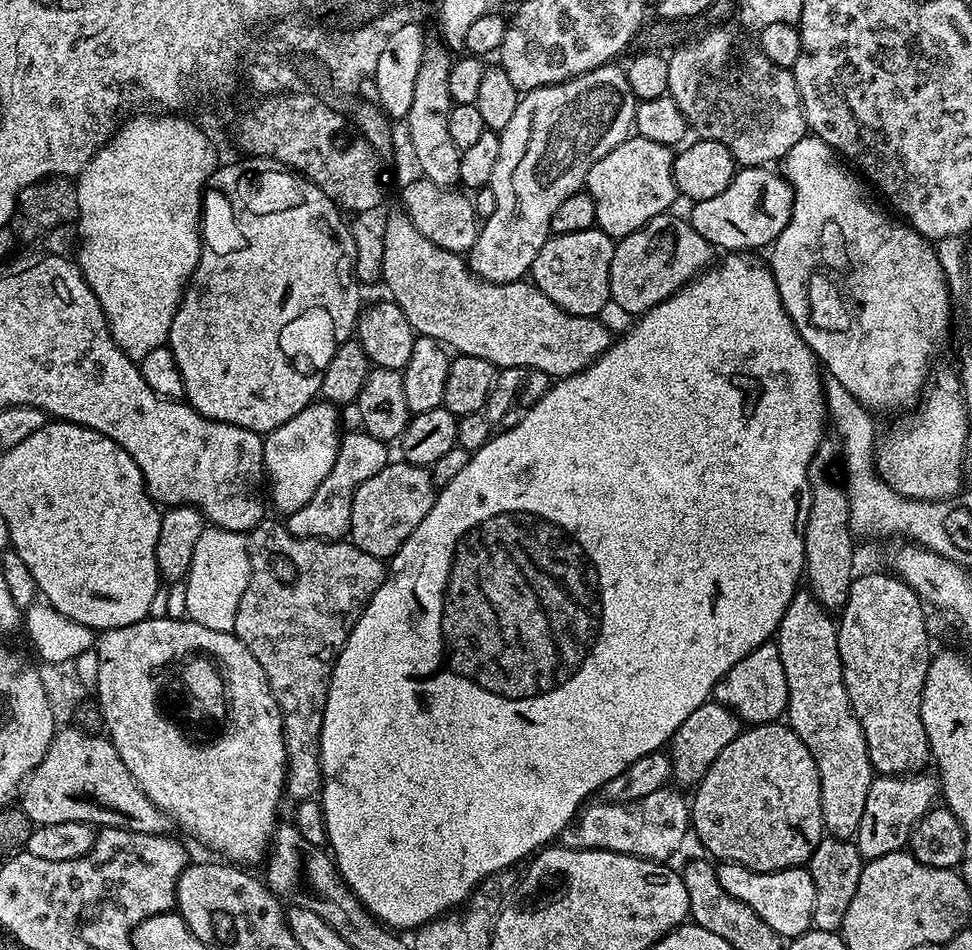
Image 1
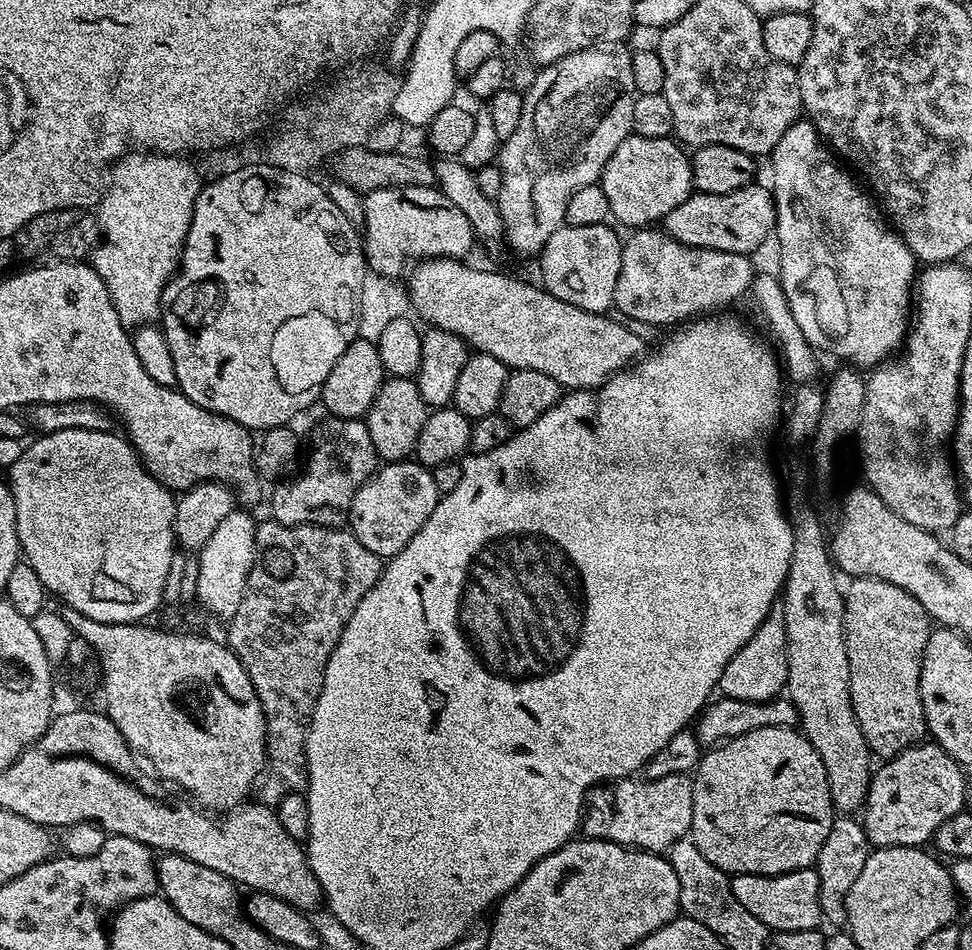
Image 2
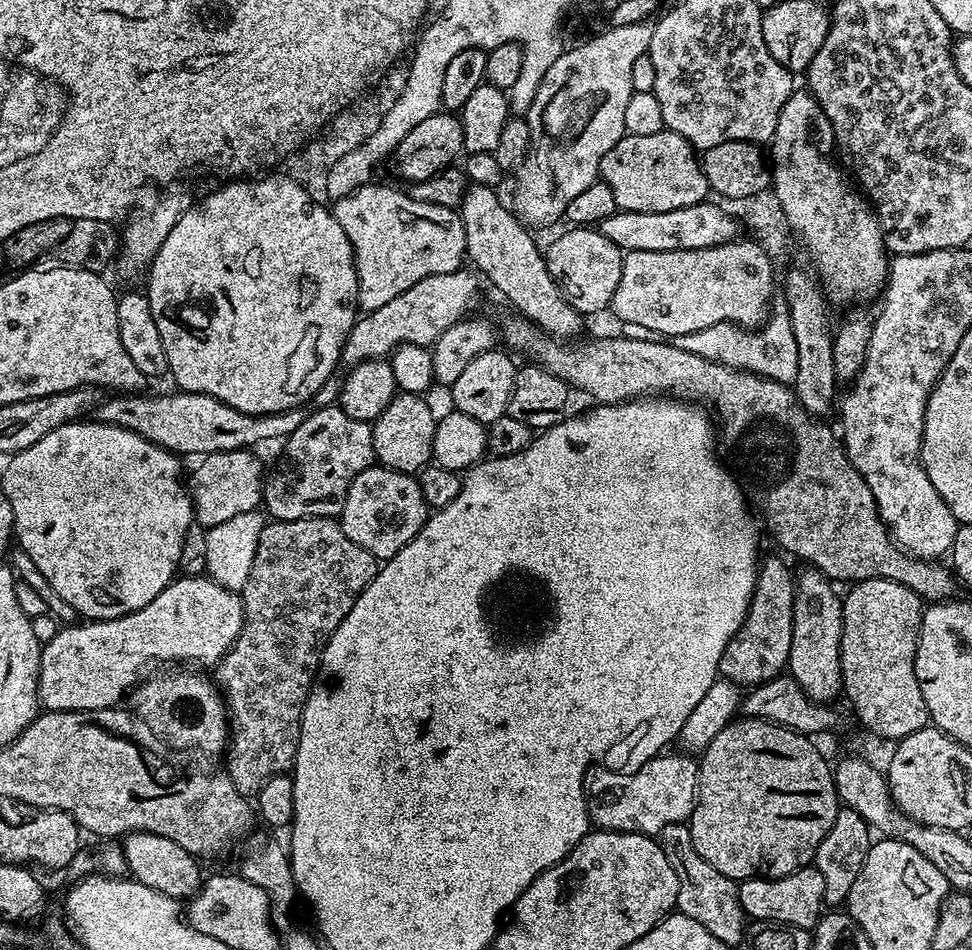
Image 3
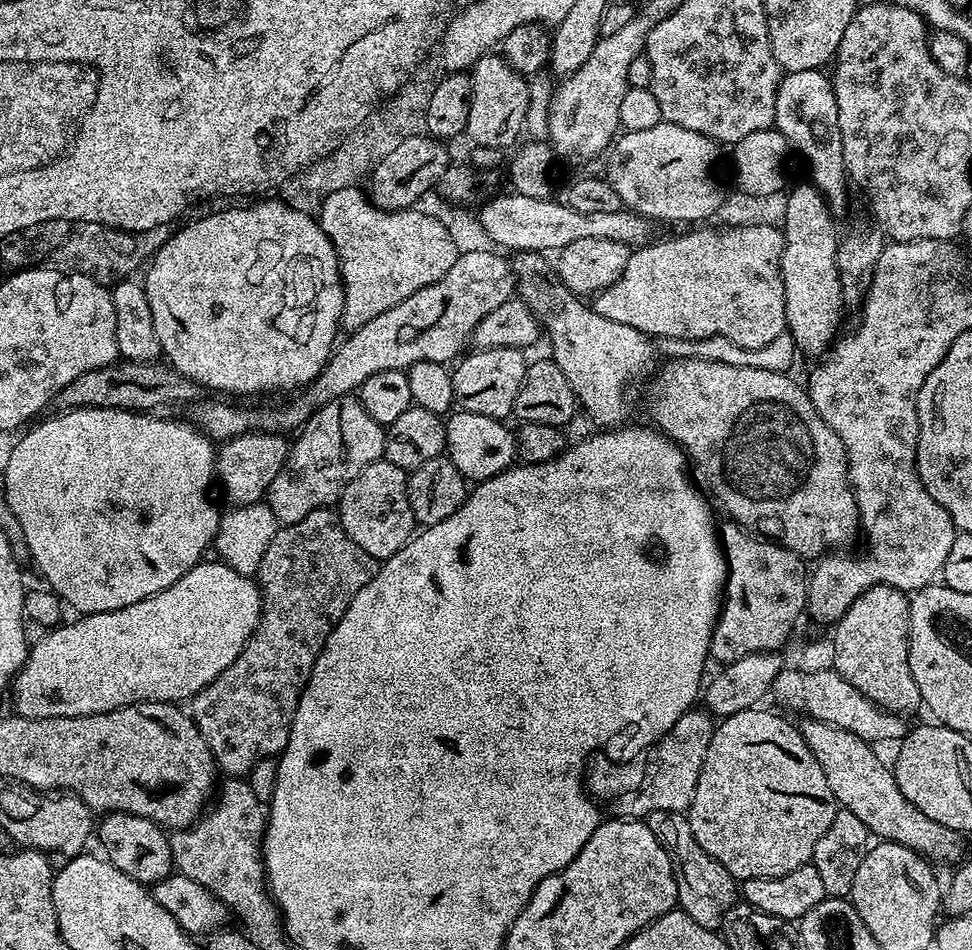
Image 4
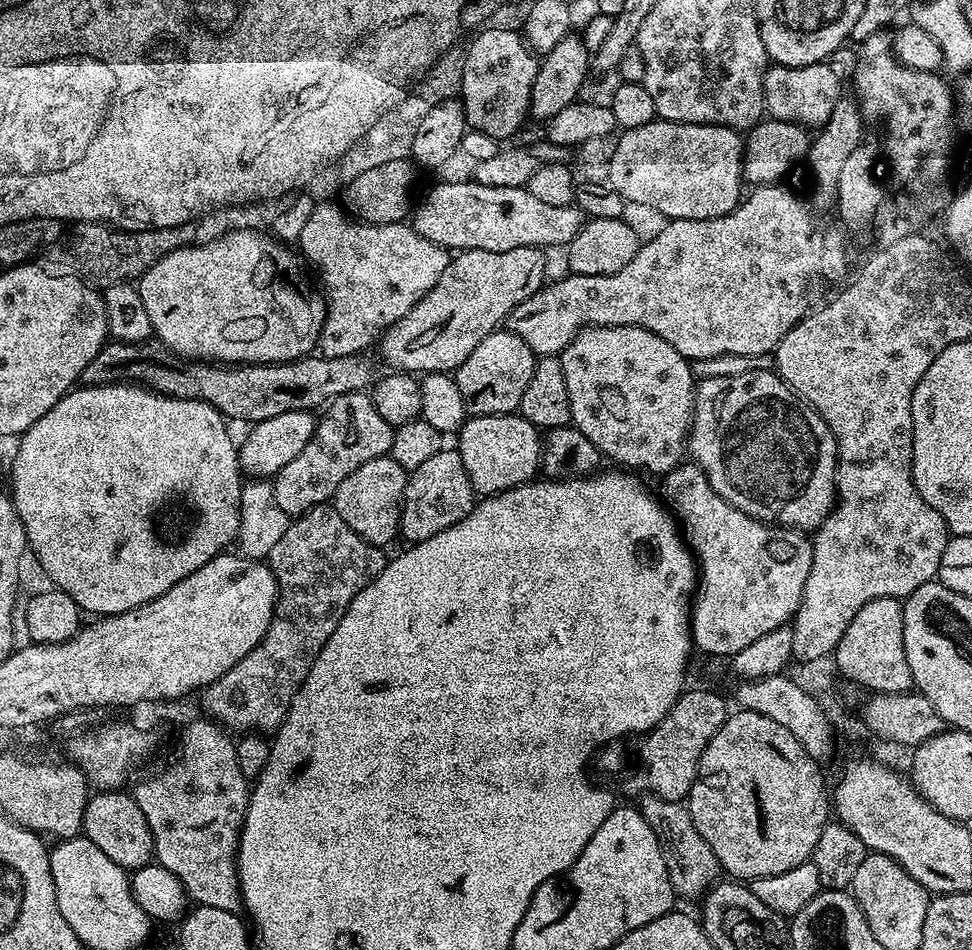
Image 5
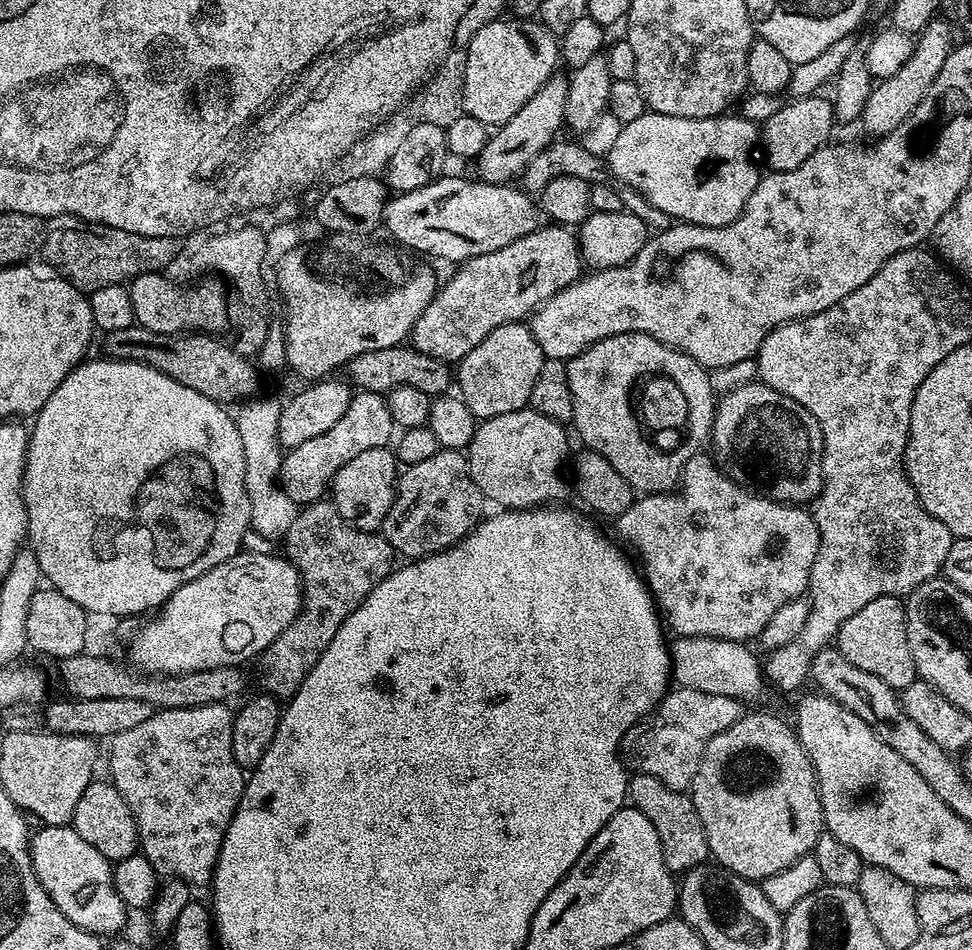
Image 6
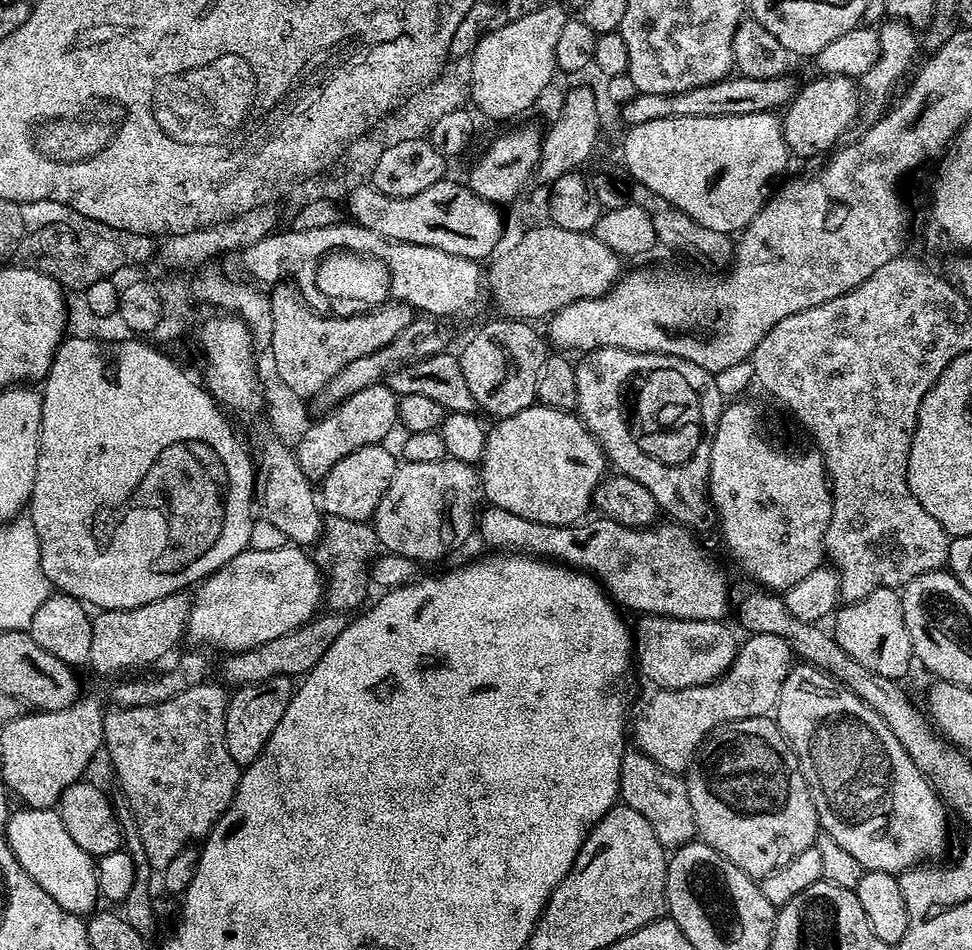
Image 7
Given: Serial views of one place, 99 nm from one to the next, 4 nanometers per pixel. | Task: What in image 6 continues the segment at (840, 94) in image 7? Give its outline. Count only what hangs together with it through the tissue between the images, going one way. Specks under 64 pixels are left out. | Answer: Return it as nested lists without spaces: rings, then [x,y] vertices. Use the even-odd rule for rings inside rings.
[[[815,94],[811,96],[798,96],[789,99],[788,102],[781,103],[780,108],[776,113],[762,124],[762,148],[764,144],[764,152],[768,155],[768,168],[774,172],[782,170],[794,170],[798,166],[802,166],[802,162],[806,162],[806,158],[810,158],[810,154],[814,154],[814,150],[824,147],[829,143],[834,127],[833,117],[833,101],[826,98],[823,100],[823,95]]]

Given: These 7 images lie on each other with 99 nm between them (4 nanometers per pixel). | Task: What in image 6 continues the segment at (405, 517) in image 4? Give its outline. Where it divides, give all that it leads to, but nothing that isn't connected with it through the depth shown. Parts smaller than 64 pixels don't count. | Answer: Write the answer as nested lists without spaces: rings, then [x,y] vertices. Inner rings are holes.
[[[391,447],[366,450],[363,454],[350,458],[350,462],[346,462],[346,466],[334,474],[330,499],[346,522],[363,532],[376,532],[383,529],[386,514],[390,514],[397,483],[398,461],[395,451]]]

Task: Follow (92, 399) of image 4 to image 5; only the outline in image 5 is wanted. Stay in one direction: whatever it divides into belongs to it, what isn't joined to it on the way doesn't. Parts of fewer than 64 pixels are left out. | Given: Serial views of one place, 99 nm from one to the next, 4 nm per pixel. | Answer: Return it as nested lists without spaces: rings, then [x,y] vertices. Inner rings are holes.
[[[112,340],[105,344],[102,350],[98,350],[94,362],[90,362],[90,366],[86,366],[86,370],[82,370],[79,383],[89,388],[97,388],[103,384],[131,382],[150,388],[153,392],[160,393],[161,396],[173,396],[175,400],[206,402],[210,406],[214,406],[214,410],[218,410],[229,421],[248,420],[249,425],[254,425],[260,420],[274,418],[278,414],[286,414],[286,410],[306,410],[308,412],[320,410],[342,394],[371,389],[378,379],[377,361],[373,360],[368,357],[368,354],[343,356],[342,358],[309,354],[302,357],[301,360],[291,360],[285,364],[213,364],[178,356],[159,342],[127,344],[122,340]]]

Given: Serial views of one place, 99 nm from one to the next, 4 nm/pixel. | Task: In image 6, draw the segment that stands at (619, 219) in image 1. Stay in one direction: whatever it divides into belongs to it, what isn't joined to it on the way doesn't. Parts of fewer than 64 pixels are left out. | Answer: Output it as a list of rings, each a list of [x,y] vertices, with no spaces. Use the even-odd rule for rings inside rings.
[[[645,110],[641,116],[634,118],[634,122],[623,125],[606,159],[613,175],[628,182],[673,221],[717,228],[739,218],[746,202],[750,202],[750,194],[754,194],[758,186],[761,173],[756,172],[752,165],[752,147],[755,144],[757,147],[757,125],[739,114],[710,118],[674,118],[670,114]]]

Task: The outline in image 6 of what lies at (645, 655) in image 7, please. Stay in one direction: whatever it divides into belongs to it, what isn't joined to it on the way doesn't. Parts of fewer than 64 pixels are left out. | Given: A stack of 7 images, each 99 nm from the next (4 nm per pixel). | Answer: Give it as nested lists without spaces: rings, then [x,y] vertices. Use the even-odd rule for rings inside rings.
[[[676,636],[671,641],[671,679],[679,687],[702,690],[706,694],[722,694],[741,702],[749,702],[766,688],[766,673],[761,661],[747,643],[709,636]]]

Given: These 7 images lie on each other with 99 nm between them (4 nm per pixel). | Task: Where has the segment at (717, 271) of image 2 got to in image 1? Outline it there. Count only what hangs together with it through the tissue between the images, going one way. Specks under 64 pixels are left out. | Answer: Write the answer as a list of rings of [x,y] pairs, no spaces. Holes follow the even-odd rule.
[[[672,215],[650,218],[650,222],[634,230],[634,234],[615,241],[614,258],[610,262],[610,298],[633,318],[639,318],[654,306],[666,302],[666,298],[684,288],[713,263],[713,246],[683,215]]]

